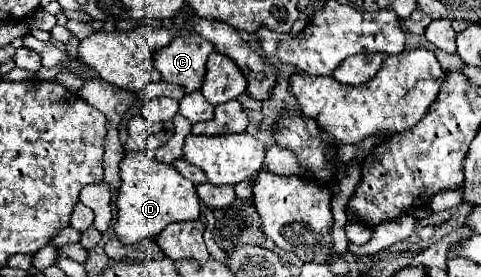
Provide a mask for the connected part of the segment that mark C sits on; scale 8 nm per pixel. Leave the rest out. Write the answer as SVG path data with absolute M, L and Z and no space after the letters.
M180 35L160 51L156 51L156 69L162 81L184 87L186 93L198 91L204 83L206 59L214 51L214 45L200 35Z

